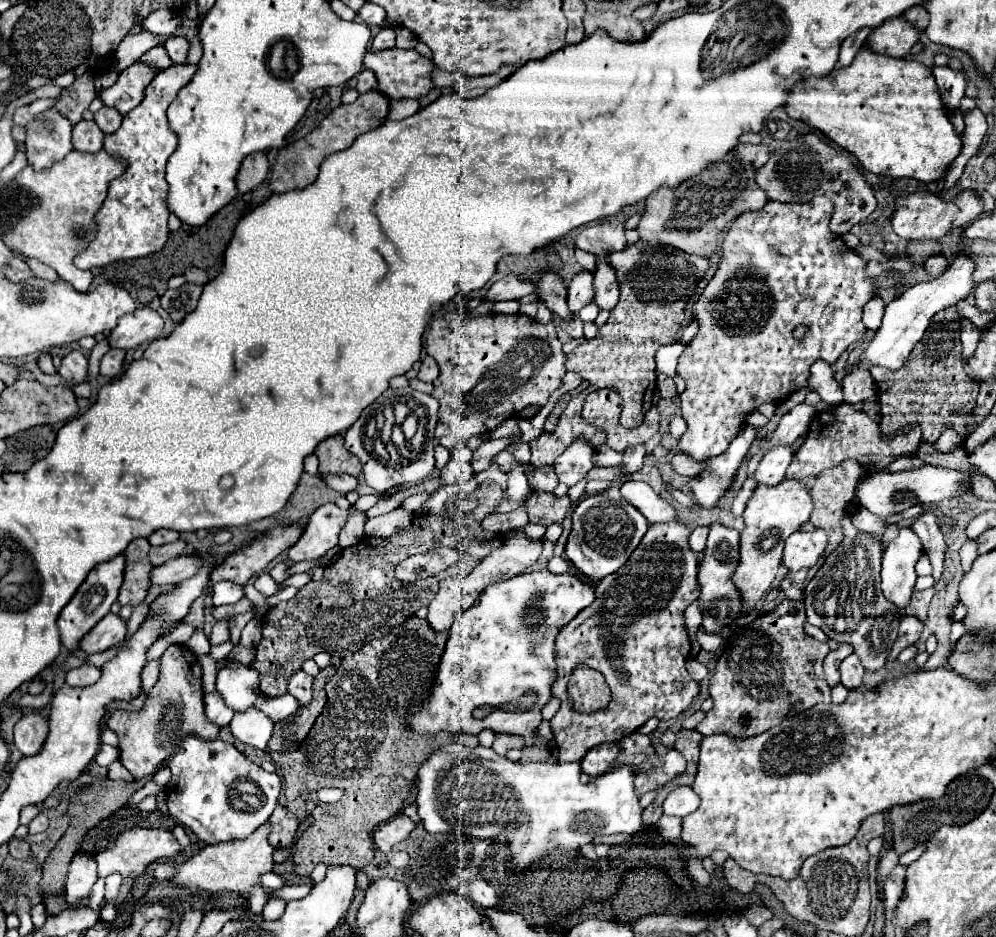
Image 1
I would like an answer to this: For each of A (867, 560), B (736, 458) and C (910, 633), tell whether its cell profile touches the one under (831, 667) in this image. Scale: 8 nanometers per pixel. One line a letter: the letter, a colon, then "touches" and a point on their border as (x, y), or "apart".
A: touches (849, 646)
B: apart
C: apart

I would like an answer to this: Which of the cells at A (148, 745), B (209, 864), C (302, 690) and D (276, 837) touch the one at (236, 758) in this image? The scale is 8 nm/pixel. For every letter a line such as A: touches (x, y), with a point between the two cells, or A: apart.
A: touches (184, 739)
B: touches (236, 839)
C: apart
D: touches (272, 812)

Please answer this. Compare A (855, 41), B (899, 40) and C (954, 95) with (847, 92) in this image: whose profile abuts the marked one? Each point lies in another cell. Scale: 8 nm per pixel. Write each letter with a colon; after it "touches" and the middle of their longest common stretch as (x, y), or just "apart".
A: touches (853, 59)
B: touches (886, 55)
C: touches (938, 90)

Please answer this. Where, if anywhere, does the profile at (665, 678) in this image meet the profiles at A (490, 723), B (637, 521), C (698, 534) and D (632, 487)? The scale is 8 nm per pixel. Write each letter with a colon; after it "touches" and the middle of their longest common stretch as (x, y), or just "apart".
A: touches (555, 641)
B: touches (628, 558)
C: touches (690, 545)
D: touches (665, 520)

